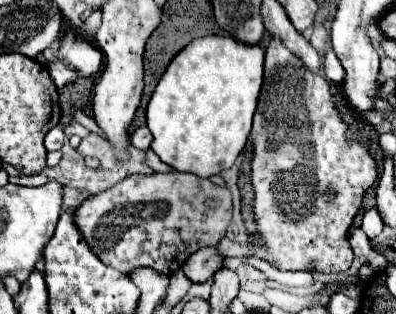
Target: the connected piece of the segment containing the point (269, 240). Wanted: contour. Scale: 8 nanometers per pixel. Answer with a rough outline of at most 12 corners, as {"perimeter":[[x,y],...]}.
{"perimeter":[[278,38],[252,126],[258,238],[220,256],[346,272],[378,178]]}

